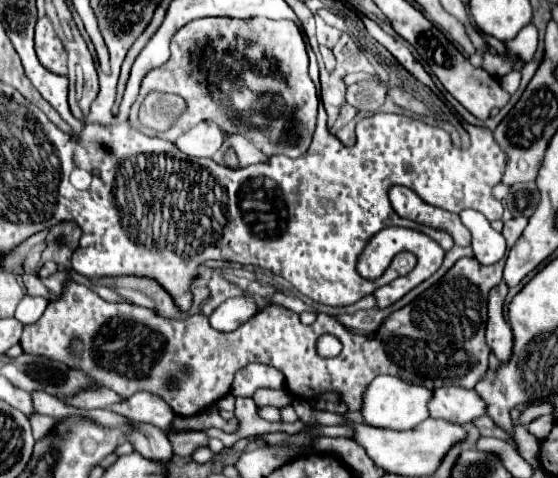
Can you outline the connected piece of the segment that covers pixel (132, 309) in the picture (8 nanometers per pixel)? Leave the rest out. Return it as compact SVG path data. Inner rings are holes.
M525 216L505 222L507 251L501 262L481 266L475 258L457 260L437 284L405 308L393 312L375 338L349 332L329 314L319 314L311 326L303 326L293 310L279 304L263 308L233 332L219 332L211 328L203 314L189 316L187 320L169 320L131 302L105 302L91 288L69 280L59 298L49 302L43 316L23 326L21 348L23 352L85 370L85 374L93 374L97 386L107 386L121 398L141 390L157 394L179 416L195 416L229 394L235 372L251 362L263 362L281 370L285 386L295 398L311 404L321 394L335 392L349 410L361 408L361 392L379 374L399 376L429 390L441 386L475 388L485 378L489 364L489 346L485 346L487 296L501 282L507 255L527 222ZM325 332L335 334L343 342L343 352L337 358L325 360L315 352L315 342ZM75 336L85 344L81 358L69 354L69 342ZM173 374L177 388L167 390L165 382Z

